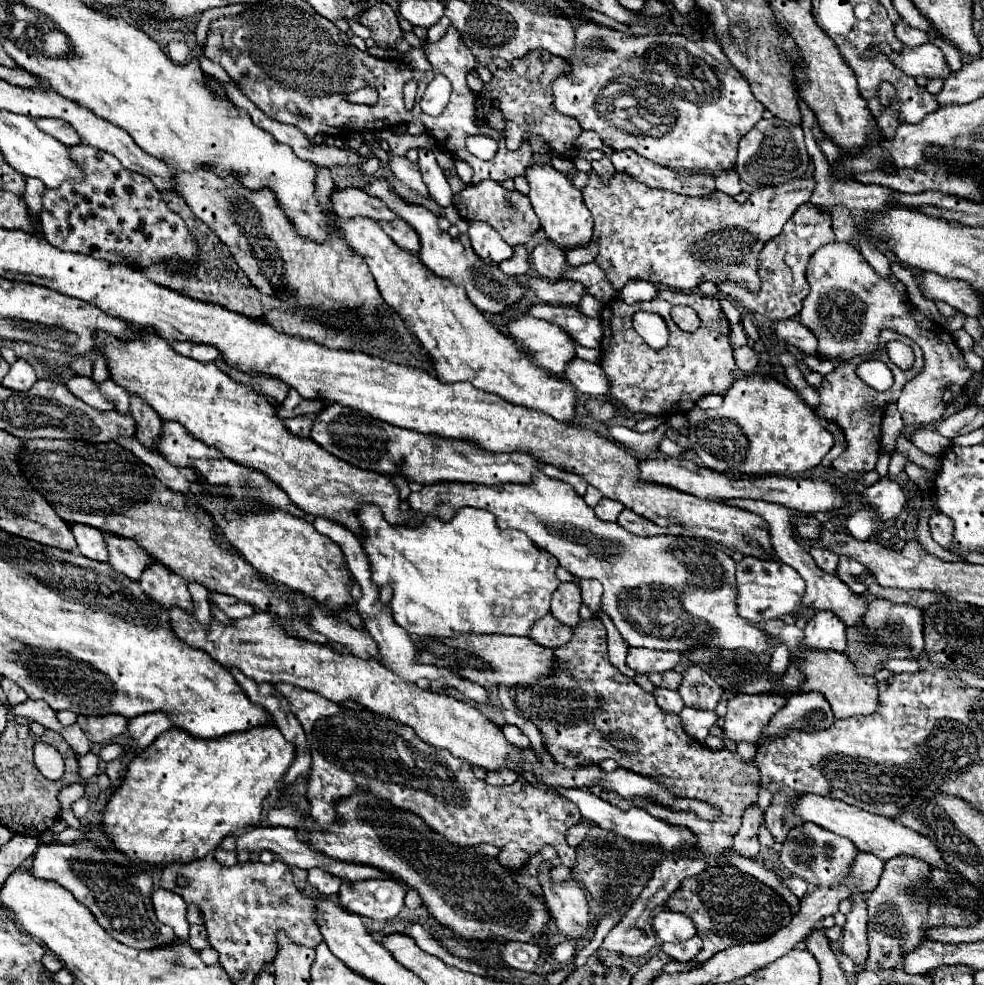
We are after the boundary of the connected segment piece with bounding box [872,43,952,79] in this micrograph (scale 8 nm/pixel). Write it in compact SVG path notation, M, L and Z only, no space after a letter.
M924 43L914 49L904 47L900 53L894 53L890 45L876 45L872 53L878 53L878 51L886 53L894 61L894 65L898 65L910 77L922 75L926 79L946 79L952 73L944 53L932 43Z

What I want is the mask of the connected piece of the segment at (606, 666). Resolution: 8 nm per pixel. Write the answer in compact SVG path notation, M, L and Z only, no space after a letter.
M596 617L580 621L576 625L572 641L554 649L556 659L562 663L562 669L554 675L554 679L544 679L518 689L516 705L540 729L552 757L568 769L590 761L600 763L604 759L616 759L616 763L624 769L656 777L676 797L702 799L720 807L720 819L708 823L698 819L694 813L676 813L640 797L626 801L608 791L608 801L620 809L642 807L658 819L688 827L698 835L700 851L704 851L706 855L724 855L730 865L776 889L788 901L792 913L798 913L798 897L782 883L782 879L772 869L756 863L754 859L732 855L732 837L742 825L742 813L758 799L756 785L760 783L760 777L756 765L736 759L730 749L704 749L702 743L686 735L678 713L668 713L660 709L654 695L646 693L638 683L622 675L608 661L606 653L604 625Z

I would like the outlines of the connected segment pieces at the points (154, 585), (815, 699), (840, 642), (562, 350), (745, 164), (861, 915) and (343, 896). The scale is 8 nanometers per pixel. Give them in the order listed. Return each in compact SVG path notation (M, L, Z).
M154 561L154 565L150 565L150 569L146 569L146 573L142 573L142 577L138 579L138 585L142 587L142 591L148 597L156 599L164 607L178 605L192 613L192 597L188 593L186 581L182 581L182 577L170 573L170 569L166 569L166 565Z
M792 693L788 695L786 705L772 717L762 739L772 739L782 735L786 729L804 729L820 731L828 729L834 723L834 713L830 703L822 693Z
M818 611L812 621L804 627L806 649L822 649L822 651L846 651L846 625L830 611Z
M520 315L508 321L506 327L508 335L520 343L520 347L534 359L534 363L554 375L562 373L564 363L576 355L576 343L554 323L534 319L530 315Z
M778 117L760 119L750 133L740 139L736 171L740 179L750 187L778 185L790 179L800 179L808 173L810 157L804 147L804 133L800 125L790 125Z
M852 893L848 897L852 901L852 909L846 915L844 935L842 935L842 951L852 957L854 963L860 963L868 957L868 941L866 941L866 923L868 923L868 909L864 893Z
M366 879L344 881L338 895L344 909L376 921L386 921L400 913L406 891L394 879Z

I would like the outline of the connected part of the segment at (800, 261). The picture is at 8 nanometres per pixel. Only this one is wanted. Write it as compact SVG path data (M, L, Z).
M804 203L786 221L782 233L776 235L774 239L770 239L758 255L758 265L760 265L758 273L762 277L762 289L758 293L748 293L742 285L734 285L734 283L720 283L718 289L722 295L728 295L734 301L738 301L742 307L756 311L768 319L794 317L802 307L802 299L810 291L806 277L804 277L806 265L808 265L810 257L814 255L814 251L818 251L822 245L826 245L830 241L834 241L834 233L830 227L830 215L822 213L812 203Z

